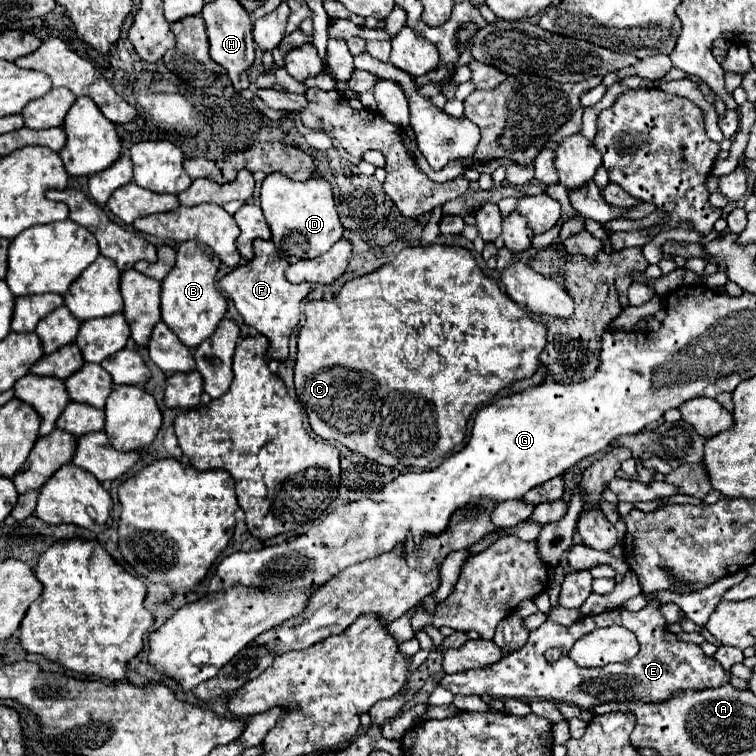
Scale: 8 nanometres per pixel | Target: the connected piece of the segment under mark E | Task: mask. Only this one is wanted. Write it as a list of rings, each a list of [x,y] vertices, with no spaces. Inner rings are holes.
[[[650,600],[646,608],[640,612],[630,610],[606,610],[602,614],[590,614],[580,618],[572,626],[560,626],[552,620],[546,620],[540,628],[530,630],[528,642],[516,650],[506,654],[500,662],[492,666],[484,666],[472,672],[458,672],[446,674],[442,678],[442,686],[450,688],[454,694],[476,694],[484,696],[490,694],[492,698],[520,698],[520,700],[556,700],[566,704],[576,704],[584,710],[604,704],[604,702],[624,702],[624,700],[640,700],[640,702],[656,702],[666,700],[676,690],[688,688],[716,688],[720,684],[728,684],[730,674],[722,670],[722,666],[708,658],[700,646],[678,640],[676,634],[668,630],[664,616],[660,614],[660,602]],[[606,624],[622,624],[624,628],[632,630],[638,636],[640,652],[622,664],[608,664],[602,668],[582,668],[568,656],[570,648],[576,640],[590,634],[590,628],[600,628]],[[560,646],[562,658],[558,662],[546,662],[544,653],[548,648]]]

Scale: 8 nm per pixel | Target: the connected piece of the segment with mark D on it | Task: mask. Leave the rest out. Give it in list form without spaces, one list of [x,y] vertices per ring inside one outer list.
[[[272,172],[262,182],[260,202],[264,218],[272,230],[272,242],[280,256],[284,256],[290,264],[304,258],[316,258],[328,252],[342,238],[344,228],[336,212],[332,188],[324,178],[312,176],[304,182],[296,182],[282,172]]]

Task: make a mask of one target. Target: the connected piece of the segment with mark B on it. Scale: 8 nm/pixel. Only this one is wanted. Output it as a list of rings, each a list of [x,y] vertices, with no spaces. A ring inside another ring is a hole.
[[[188,240],[178,246],[178,258],[172,272],[162,280],[162,320],[188,346],[200,346],[214,334],[216,326],[226,314],[226,298],[216,288],[216,272],[220,258],[202,242]]]

